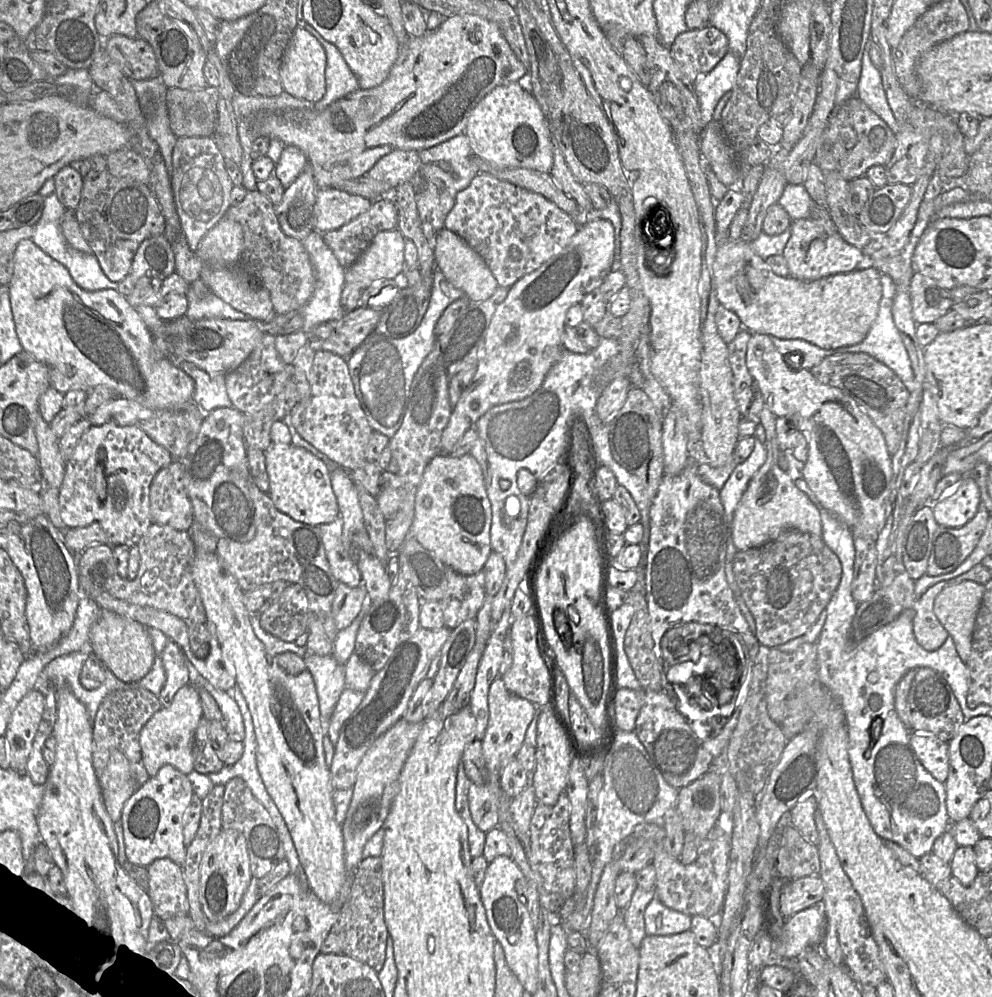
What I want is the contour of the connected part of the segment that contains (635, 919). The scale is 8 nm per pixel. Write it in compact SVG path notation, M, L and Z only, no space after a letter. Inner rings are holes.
M637 887L627 907L621 910L626 927L629 930L630 941L637 949L640 948L642 940L646 936L644 922L645 909L655 896L654 889L643 890Z

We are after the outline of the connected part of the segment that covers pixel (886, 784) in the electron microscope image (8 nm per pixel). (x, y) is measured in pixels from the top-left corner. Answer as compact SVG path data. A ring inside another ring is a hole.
M803 478L794 480L795 486L802 492L804 492L807 497L811 500L811 502L817 507L820 517L821 517L821 524L822 524L822 539L825 542L825 544L837 555L839 558L841 565L842 565L842 576L840 583L834 592L833 596L831 597L829 603L826 606L826 620L822 627L822 630L820 632L820 635L816 641L817 646L817 665L818 665L818 680L821 682L821 684L833 695L835 699L838 700L839 704L843 708L845 715L846 715L846 724L847 724L847 731L848 731L848 755L850 764L852 767L853 772L853 779L854 783L858 792L858 795L861 800L861 804L863 806L863 809L865 811L865 814L875 831L875 833L884 841L891 841L899 846L901 846L903 849L908 851L911 855L914 857L920 859L921 857L932 853L933 845L935 840L942 835L945 831L947 831L952 824L952 822L949 819L947 808L946 808L946 790L943 783L937 781L920 763L918 760L912 746L910 743L910 737L912 734L912 731L906 727L906 725L902 722L900 717L898 716L898 713L895 708L895 689L899 681L904 677L905 674L907 674L910 670L917 669L920 667L930 667L939 673L943 675L943 677L947 680L948 684L950 685L955 697L957 698L959 705L964 704L963 706L966 707L968 711L973 711L975 708L970 708L967 704L967 695L968 695L968 687L969 687L969 670L965 664L965 662L962 661L959 654L957 653L956 646L954 644L953 638L951 635L949 635L946 639L946 641L942 644L940 648L934 651L928 651L922 648L918 642L915 639L914 632L913 632L913 619L915 616L915 612L913 609L909 608L903 611L894 621L891 623L879 628L875 632L873 632L870 636L868 636L866 639L864 639L862 642L858 644L856 648L849 648L847 646L846 642L846 635L847 632L851 626L853 617L856 613L856 610L858 608L858 603L853 599L852 593L851 593L851 584L853 580L853 573L854 573L854 560L855 560L855 547L853 542L853 534L851 529L846 526L844 523L839 521L835 516L833 516L827 509L825 509L819 500L817 499L814 492L809 488L807 483ZM872 671L876 671L880 675L880 679L876 683L870 683L868 681L868 674ZM872 723L873 723L873 729L876 730L879 727L879 736L877 739L873 742L872 741Z

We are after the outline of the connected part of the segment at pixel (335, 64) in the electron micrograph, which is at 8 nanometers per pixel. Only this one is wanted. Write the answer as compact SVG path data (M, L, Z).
M305 23L305 25L304 29L317 39L326 54L326 92L320 101L313 104L316 110L323 110L338 99L356 91L359 88L359 84L356 76L350 70L339 50L326 41L308 23Z

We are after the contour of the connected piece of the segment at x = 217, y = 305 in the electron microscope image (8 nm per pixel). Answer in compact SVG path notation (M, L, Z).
M190 290L187 293L189 301L185 317L189 320L201 320L210 318L221 318L228 320L247 320L249 317L242 312L235 310L213 293L205 298L198 298Z

